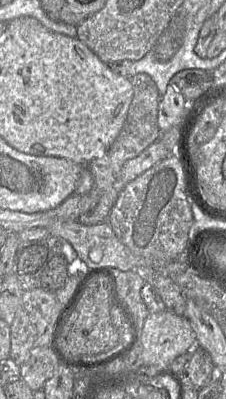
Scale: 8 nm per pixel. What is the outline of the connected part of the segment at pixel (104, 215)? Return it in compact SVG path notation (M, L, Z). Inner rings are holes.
M138 73L130 77L130 82L133 86L133 98L119 135L102 157L93 159L86 165L93 176L93 186L82 197L84 213L79 216L78 222L83 225L96 225L107 220L119 195L114 188L114 183L123 165L138 156L161 135L157 120L160 95L156 83L146 73Z

